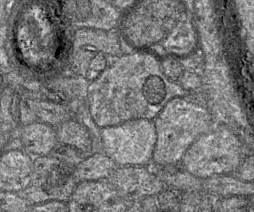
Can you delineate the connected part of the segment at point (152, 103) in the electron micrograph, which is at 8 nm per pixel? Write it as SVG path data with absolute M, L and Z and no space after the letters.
M141 52L121 54L108 59L107 67L89 83L87 90L90 114L100 128L116 126L133 119L154 120L175 97L183 97L200 106L206 106L206 94L202 90L186 90L178 82L171 81L154 56Z

